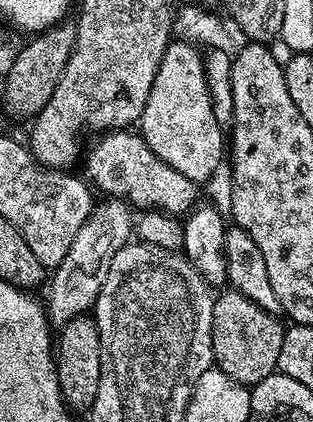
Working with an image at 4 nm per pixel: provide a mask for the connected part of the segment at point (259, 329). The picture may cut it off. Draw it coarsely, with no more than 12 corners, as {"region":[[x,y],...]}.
{"region":[[242,292],[212,304],[215,369],[249,388],[277,373],[286,329]]}

